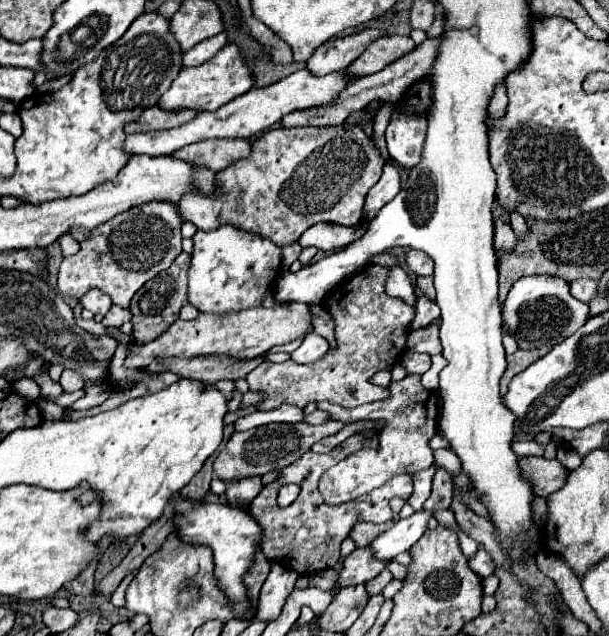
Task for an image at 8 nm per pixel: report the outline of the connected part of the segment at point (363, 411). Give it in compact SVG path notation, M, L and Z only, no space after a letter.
M407 374L403 380L391 382L389 390L391 390L389 400L363 404L351 410L327 401L317 403L318 409L325 410L333 420L341 420L345 424L365 418L377 418L385 422L383 436L379 439L377 450L362 448L323 474L323 478L319 480L319 492L327 504L343 504L355 500L371 492L373 488L379 488L383 482L387 482L397 474L413 476L419 470L425 470L433 464L433 450L429 446L429 440L437 432L437 416L439 416L437 392L423 388L419 374Z

